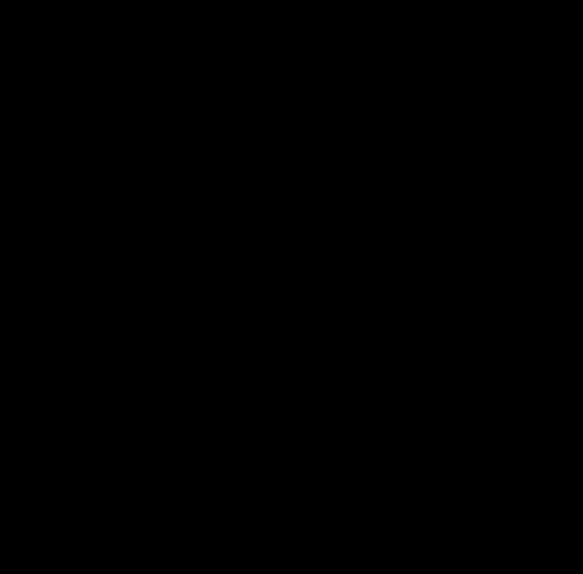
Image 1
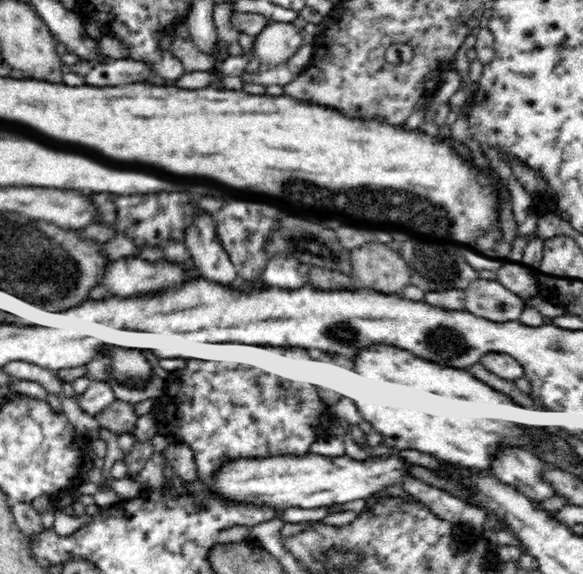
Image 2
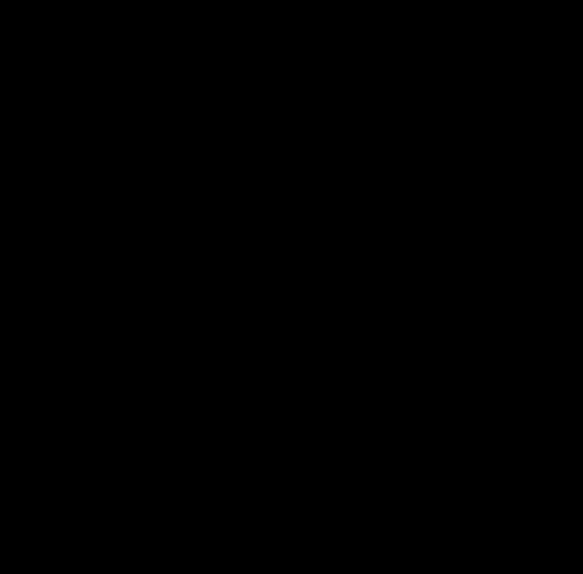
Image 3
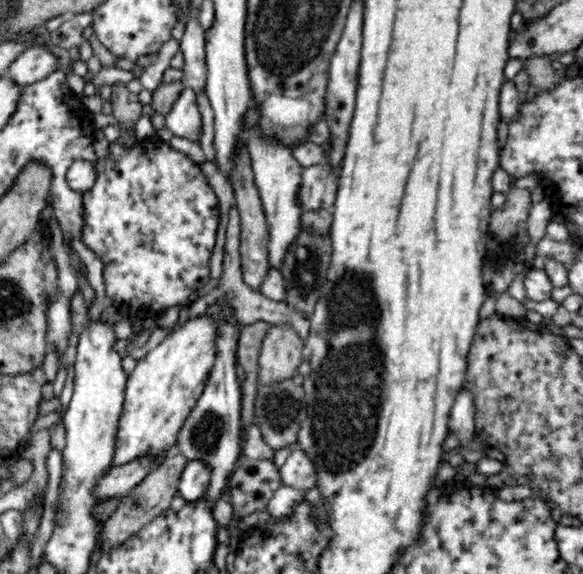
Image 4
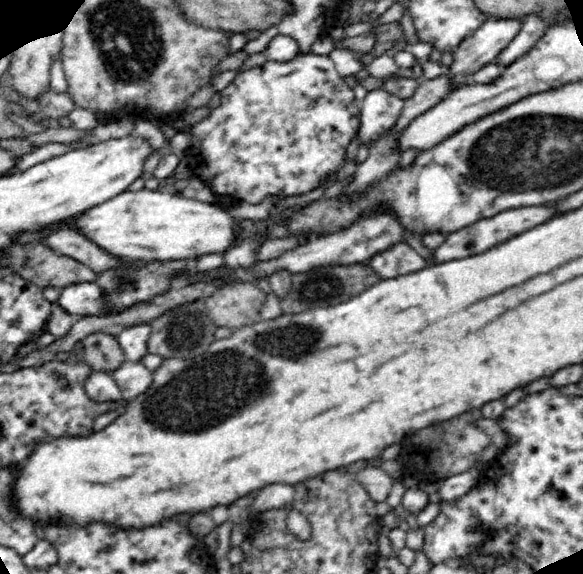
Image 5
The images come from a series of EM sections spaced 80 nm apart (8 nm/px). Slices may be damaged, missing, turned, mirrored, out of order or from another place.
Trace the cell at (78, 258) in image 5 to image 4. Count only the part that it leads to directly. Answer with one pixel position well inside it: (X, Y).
(119, 480)

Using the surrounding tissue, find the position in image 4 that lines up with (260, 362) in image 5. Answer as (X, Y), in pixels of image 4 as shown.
(341, 352)

